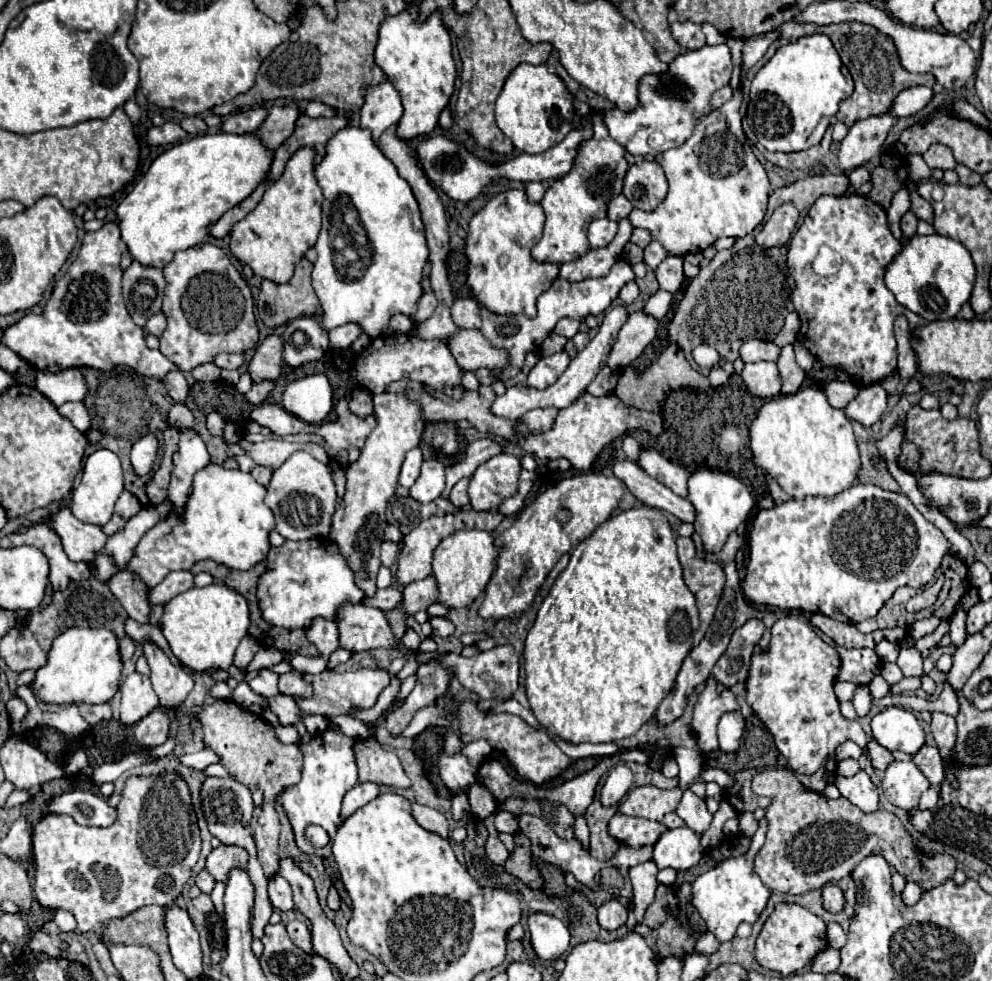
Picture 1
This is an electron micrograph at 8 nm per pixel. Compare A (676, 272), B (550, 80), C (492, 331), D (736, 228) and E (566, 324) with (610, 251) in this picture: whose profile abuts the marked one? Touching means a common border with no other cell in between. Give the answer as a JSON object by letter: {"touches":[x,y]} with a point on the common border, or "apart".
{"A":"apart","B":"apart","C":{"touches":[590,277]},"D":{"touches":[631,222]},"E":"apart"}

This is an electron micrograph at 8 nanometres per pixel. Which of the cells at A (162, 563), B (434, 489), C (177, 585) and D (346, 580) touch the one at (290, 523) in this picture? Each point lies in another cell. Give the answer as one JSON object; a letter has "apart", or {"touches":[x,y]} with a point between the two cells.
{"A":{"touches":[269,508]},"B":"apart","C":"apart","D":{"touches":[307,539]}}

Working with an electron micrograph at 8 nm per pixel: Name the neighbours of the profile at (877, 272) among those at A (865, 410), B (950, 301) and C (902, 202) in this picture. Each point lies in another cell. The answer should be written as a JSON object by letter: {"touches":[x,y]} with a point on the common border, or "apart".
{"A":{"touches":[869,384]},"B":{"touches":[893,294]},"C":{"touches":[890,229]}}

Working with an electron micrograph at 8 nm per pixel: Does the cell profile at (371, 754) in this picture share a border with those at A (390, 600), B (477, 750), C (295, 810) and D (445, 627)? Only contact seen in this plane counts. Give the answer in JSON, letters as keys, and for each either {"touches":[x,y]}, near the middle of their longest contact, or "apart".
{"A":"apart","B":"apart","C":{"touches":[356,762]},"D":"apart"}

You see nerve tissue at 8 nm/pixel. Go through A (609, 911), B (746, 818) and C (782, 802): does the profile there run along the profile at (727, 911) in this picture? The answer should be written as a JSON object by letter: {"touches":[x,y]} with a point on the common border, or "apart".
{"A":"apart","B":{"touches":[756,829]},"C":{"touches":[755,856]}}

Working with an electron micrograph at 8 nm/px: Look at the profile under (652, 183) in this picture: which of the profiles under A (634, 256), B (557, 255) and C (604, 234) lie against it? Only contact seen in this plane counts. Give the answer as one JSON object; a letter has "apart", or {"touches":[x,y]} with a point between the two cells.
{"A":"apart","B":{"touches":[623,178]},"C":"apart"}

